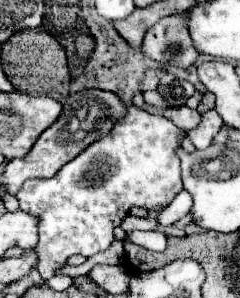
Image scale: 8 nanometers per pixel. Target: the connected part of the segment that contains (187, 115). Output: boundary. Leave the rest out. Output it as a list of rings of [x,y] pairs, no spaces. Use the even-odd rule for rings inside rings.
[[[144,104],[142,110],[150,112],[150,114],[160,114],[164,118],[168,118],[170,122],[174,122],[178,128],[182,128],[184,132],[190,132],[194,130],[200,122],[202,122],[202,116],[198,110],[192,110],[188,106],[180,106],[180,108],[156,108],[156,106],[150,106],[150,104]]]

